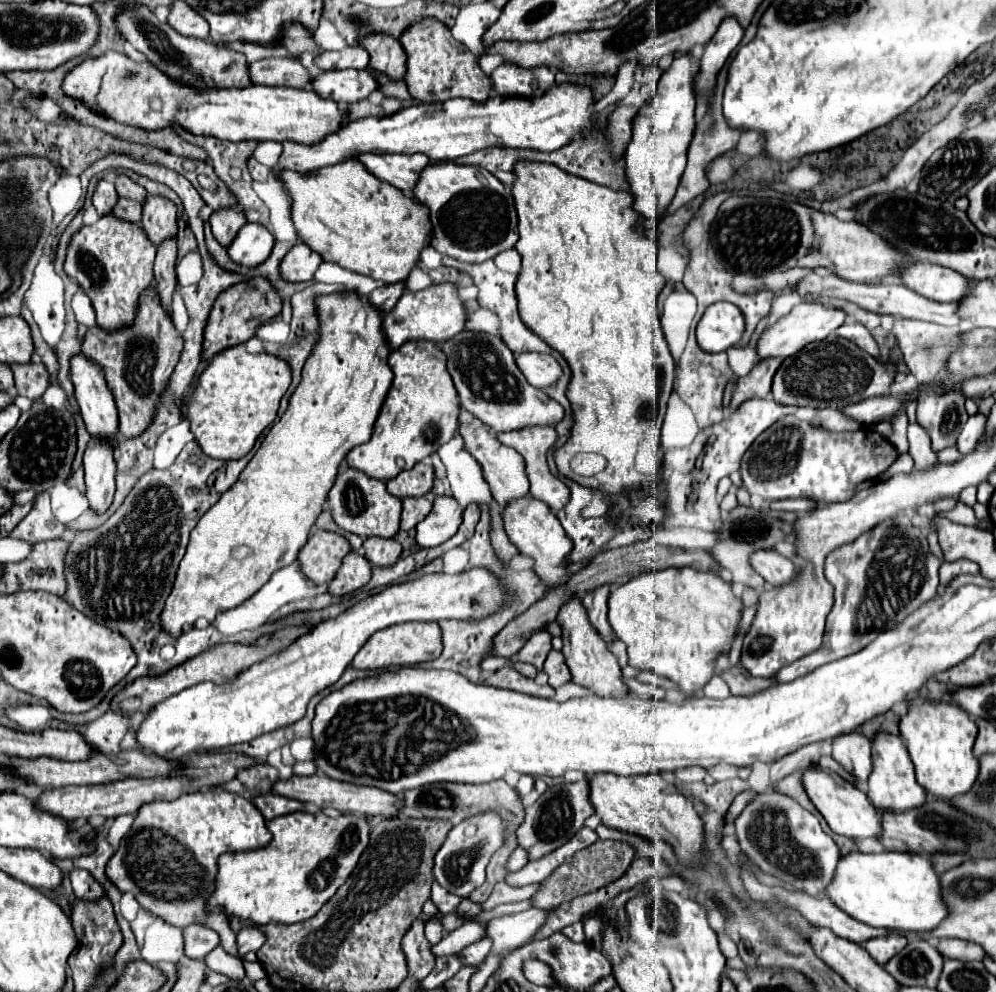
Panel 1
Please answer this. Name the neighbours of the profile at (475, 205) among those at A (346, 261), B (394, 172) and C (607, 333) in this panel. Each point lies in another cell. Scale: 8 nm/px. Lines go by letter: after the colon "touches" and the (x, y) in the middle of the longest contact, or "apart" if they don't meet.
A: touches (428, 217)
B: touches (419, 175)
C: touches (516, 216)

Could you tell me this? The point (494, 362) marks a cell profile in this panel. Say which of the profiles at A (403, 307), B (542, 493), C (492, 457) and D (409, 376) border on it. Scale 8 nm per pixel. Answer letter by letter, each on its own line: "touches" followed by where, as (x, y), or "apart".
A: touches (455, 334)
B: touches (524, 426)
C: touches (486, 425)
D: touches (451, 377)

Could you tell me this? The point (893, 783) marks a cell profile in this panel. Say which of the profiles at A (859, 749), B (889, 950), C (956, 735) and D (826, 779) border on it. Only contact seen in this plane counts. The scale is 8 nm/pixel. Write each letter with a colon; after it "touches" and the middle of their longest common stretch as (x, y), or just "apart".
A: touches (871, 763)
B: apart
C: touches (912, 763)
D: touches (870, 800)

